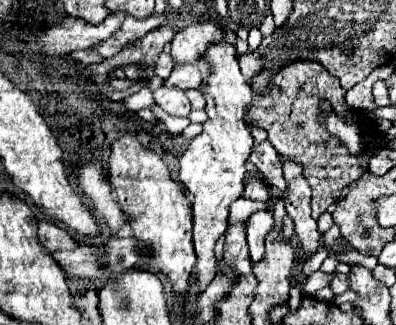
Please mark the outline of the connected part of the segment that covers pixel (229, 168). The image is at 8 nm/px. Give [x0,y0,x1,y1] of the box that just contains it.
[180,29,254,289]

